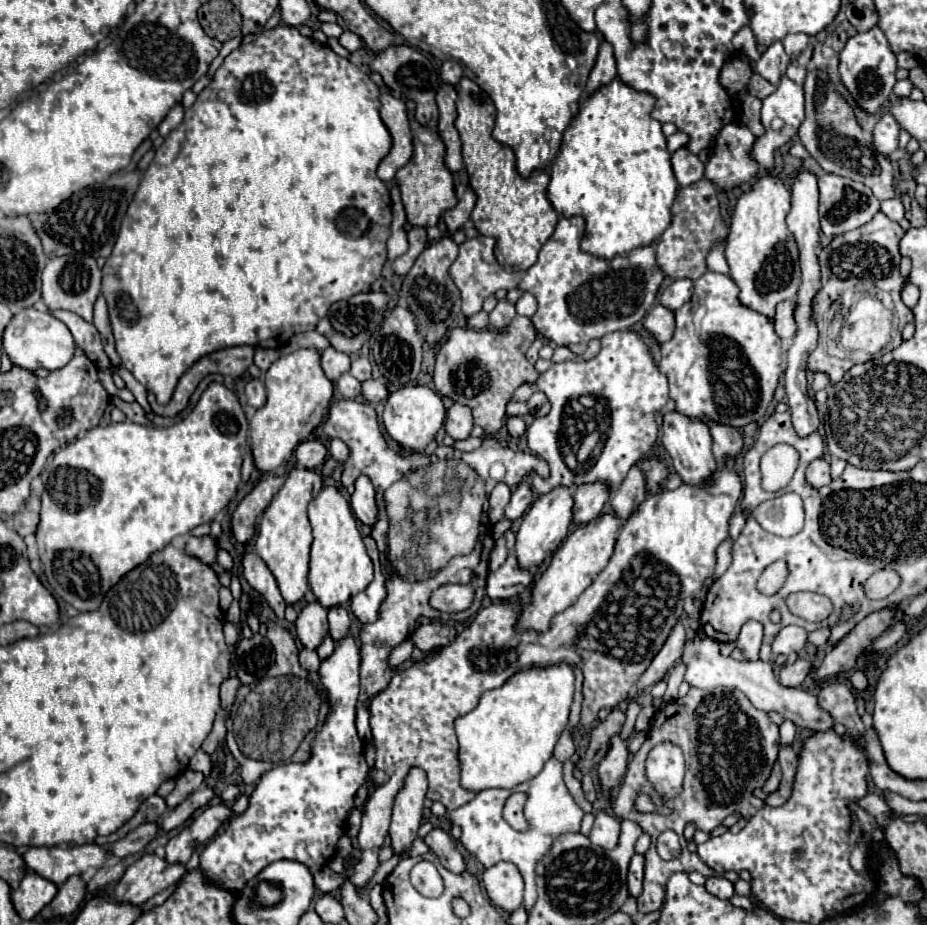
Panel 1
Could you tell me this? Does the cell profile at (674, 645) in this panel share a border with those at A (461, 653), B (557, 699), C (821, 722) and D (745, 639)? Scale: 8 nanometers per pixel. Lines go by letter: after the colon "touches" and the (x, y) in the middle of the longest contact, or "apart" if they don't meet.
A: touches (657, 651)
B: apart
C: touches (683, 648)
D: apart

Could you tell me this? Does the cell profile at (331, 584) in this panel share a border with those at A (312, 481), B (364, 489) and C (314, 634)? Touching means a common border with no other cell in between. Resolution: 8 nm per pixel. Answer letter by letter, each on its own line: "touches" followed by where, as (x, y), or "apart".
A: touches (312, 535)
B: touches (352, 510)
C: touches (322, 604)

